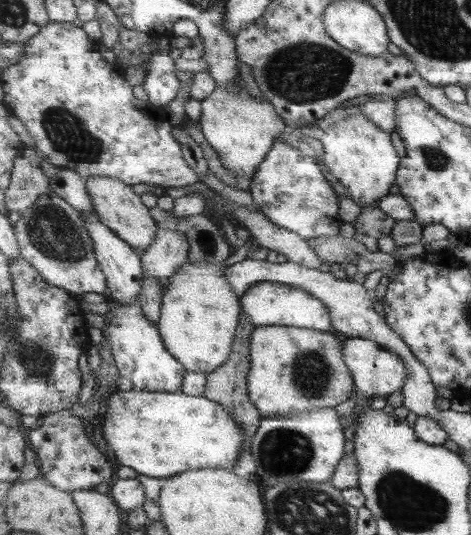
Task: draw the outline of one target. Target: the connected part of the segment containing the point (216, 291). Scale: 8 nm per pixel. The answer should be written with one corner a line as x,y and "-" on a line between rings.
189,262
168,282
168,291
163,294
163,310
158,322
162,339
168,350
190,372
214,372
224,365
233,352
233,344
241,322
243,311
241,296
233,290
228,279
225,278
227,268
223,263
212,262

